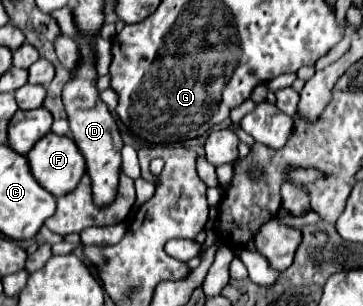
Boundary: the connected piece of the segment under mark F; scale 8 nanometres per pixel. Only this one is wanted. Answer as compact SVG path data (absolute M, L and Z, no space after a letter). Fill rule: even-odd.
M46 133L34 147L32 151L26 155L32 175L36 177L36 181L40 185L44 185L44 189L48 189L54 197L62 197L72 193L72 189L76 189L76 185L80 183L82 175L86 173L86 161L84 155L80 153L80 149L76 147L76 143L66 137L66 135L56 135L56 133Z

